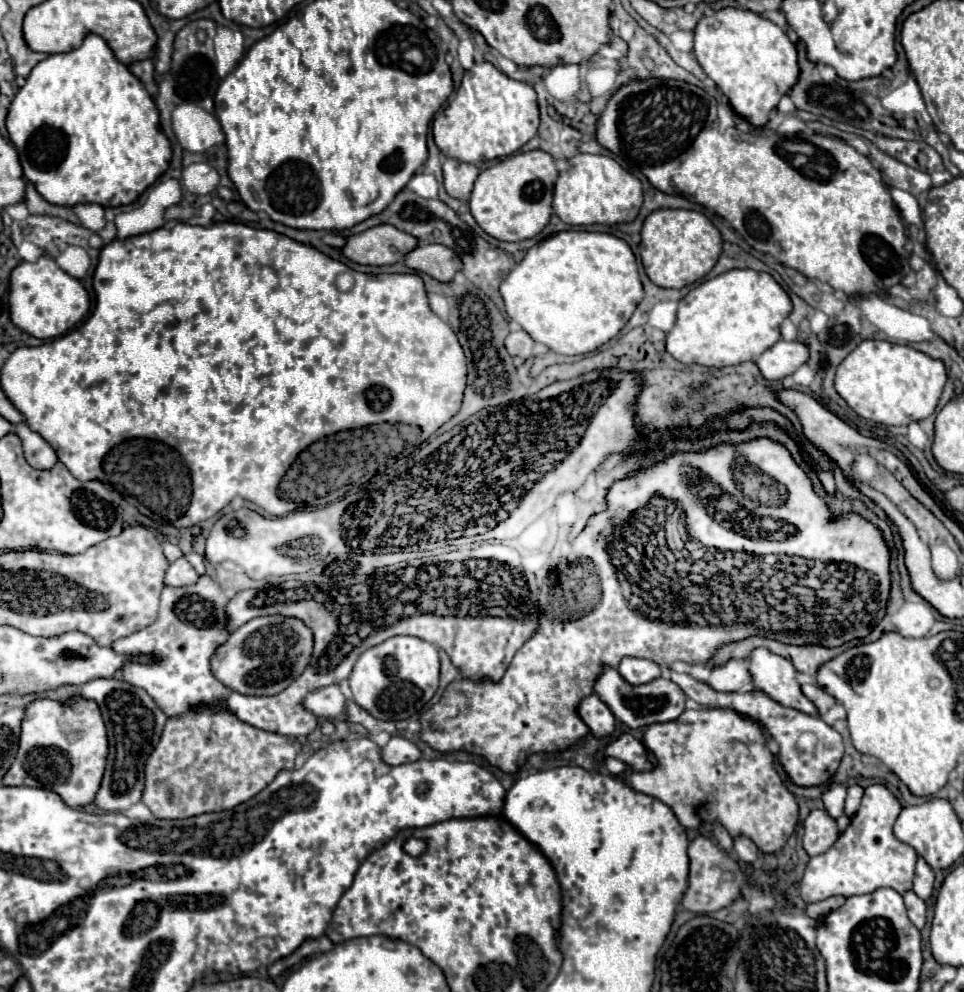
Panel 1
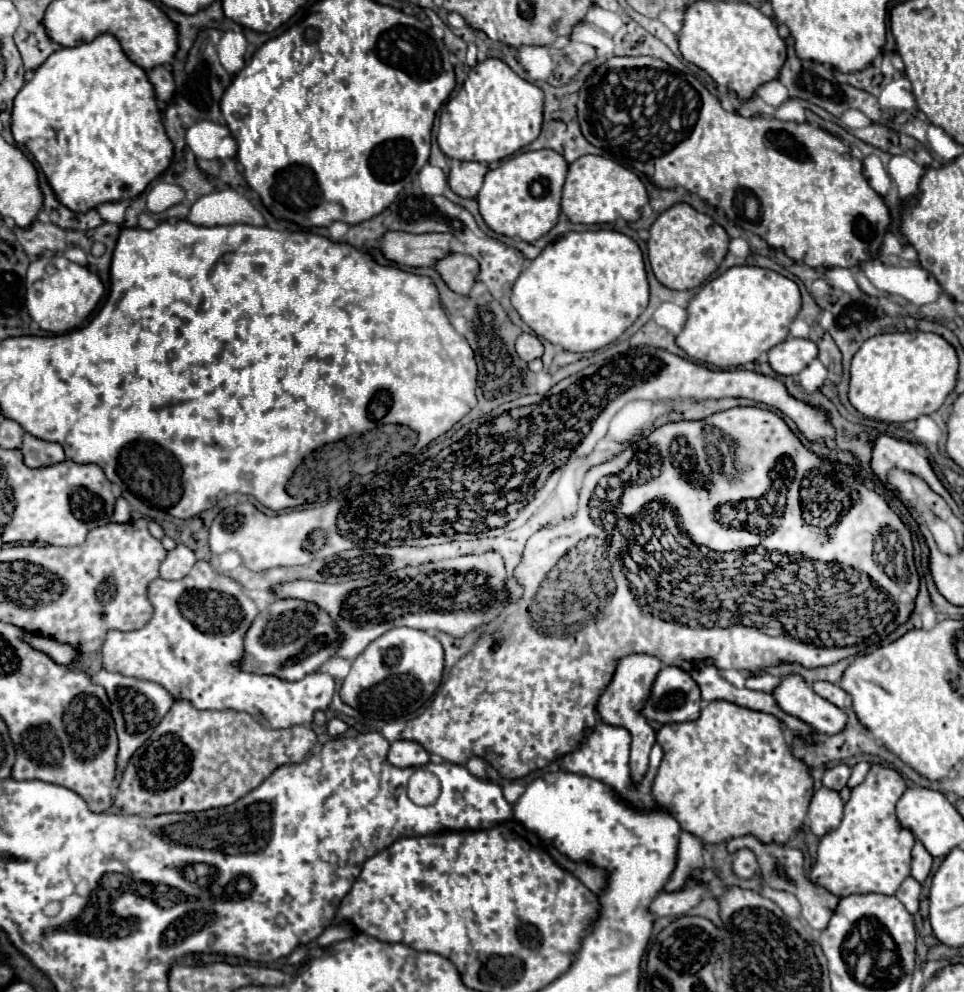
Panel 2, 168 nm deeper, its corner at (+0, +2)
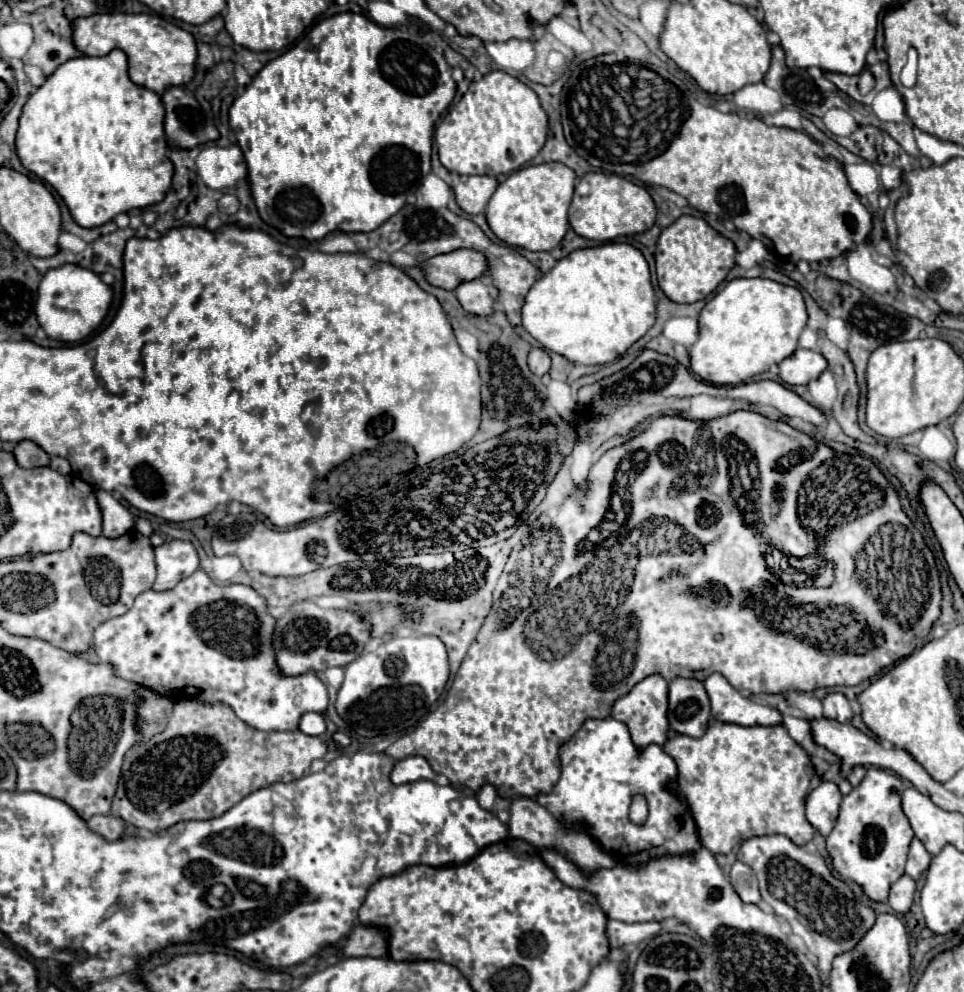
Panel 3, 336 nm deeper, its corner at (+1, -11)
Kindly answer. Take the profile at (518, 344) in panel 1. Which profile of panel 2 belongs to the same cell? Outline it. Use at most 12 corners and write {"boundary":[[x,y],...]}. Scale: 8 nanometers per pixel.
{"boundary":[[520,334],[516,354],[530,362],[544,352],[536,334]]}

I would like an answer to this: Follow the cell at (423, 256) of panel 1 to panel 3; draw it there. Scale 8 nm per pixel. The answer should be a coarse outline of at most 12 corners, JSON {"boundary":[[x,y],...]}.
{"boundary":[[481,279],[461,283],[457,299],[467,313],[493,315],[497,287]]}

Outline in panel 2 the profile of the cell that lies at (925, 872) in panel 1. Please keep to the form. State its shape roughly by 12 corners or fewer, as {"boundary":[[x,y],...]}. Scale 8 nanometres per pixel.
{"boundary":[[920,842],[912,848],[912,878],[924,882],[932,856]]}

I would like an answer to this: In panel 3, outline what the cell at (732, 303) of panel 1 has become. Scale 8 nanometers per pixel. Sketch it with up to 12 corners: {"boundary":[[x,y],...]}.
{"boundary":[[733,279],[699,315],[691,369],[741,385],[787,359],[799,289]]}

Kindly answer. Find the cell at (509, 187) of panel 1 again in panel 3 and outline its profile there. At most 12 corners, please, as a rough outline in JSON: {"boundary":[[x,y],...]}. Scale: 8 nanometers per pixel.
{"boundary":[[529,165],[487,205],[493,233],[529,251],[569,229],[575,171]]}

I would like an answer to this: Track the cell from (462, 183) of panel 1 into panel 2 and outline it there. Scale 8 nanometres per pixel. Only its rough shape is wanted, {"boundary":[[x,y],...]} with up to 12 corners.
{"boundary":[[450,160],[448,184],[462,198],[474,198],[486,164]]}

